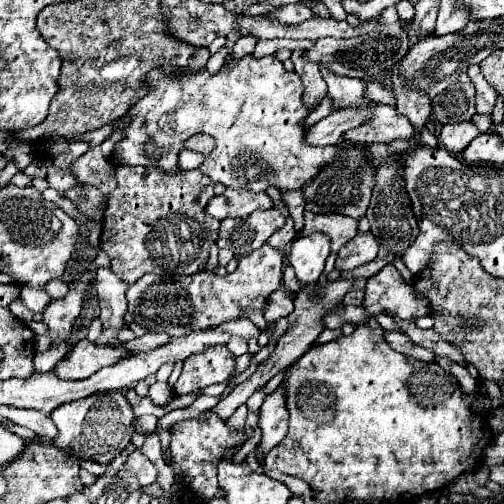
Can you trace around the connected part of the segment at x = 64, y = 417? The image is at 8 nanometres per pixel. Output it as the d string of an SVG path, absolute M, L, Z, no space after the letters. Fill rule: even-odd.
M122 391L110 393L94 393L92 397L84 397L78 401L70 401L52 411L52 421L58 427L58 437L54 445L58 449L68 447L72 453L78 453L78 459L90 459L100 465L106 465L120 453L134 435L134 411L126 401Z

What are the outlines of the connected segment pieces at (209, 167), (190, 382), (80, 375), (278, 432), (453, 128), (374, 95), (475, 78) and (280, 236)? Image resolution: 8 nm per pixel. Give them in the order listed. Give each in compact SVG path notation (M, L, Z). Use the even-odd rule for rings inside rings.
M244 55L242 59L232 59L230 63L224 63L222 69L220 69L218 73L210 73L208 69L200 69L200 71L194 71L194 73L168 73L168 75L166 75L166 73L162 73L160 69L152 69L152 71L146 75L144 85L148 87L148 89L146 89L146 95L140 97L140 99L126 111L126 115L122 117L122 119L126 121L124 127L114 129L114 131L120 131L120 133L124 135L124 137L114 145L114 151L112 151L112 163L114 163L116 167L118 167L118 165L158 165L158 169L162 169L162 171L166 171L166 173L180 173L182 169L178 169L178 151L182 149L182 141L188 139L188 137L192 137L192 135L196 135L196 133L206 133L206 135L214 137L216 147L214 147L212 153L206 157L206 161L200 165L200 171L202 171L204 175L212 177L212 181L220 181L220 183L224 183L226 187L250 189L250 191L264 191L264 189L270 187L270 185L274 185L274 187L278 187L278 189L300 189L306 181L310 181L310 179L320 171L320 167L324 167L326 163L330 163L330 161L334 159L334 155L338 153L338 147L336 147L336 145L332 145L332 147L308 147L308 145L304 143L304 129L300 127L300 121L308 115L308 109L306 109L304 103L302 103L302 91L304 91L302 81L300 81L300 77L298 77L296 73L288 73L288 71L282 67L282 63L280 63L274 55L262 57L262 59L256 59L256 57L252 57L252 55ZM148 141L154 143L158 149L162 149L162 157L160 157L160 159L156 159L156 161L146 159L146 155L144 155L144 145L146 145Z
M226 345L194 353L184 361L184 369L174 385L174 393L186 395L204 389L208 385L228 381L230 375L234 373L234 367L236 367L236 357L226 349Z
M82 339L72 347L72 351L62 361L56 363L52 371L60 379L84 379L106 365L118 363L122 355L126 355L124 347L98 347L96 343Z
M276 389L264 399L258 417L260 417L258 427L262 431L262 439L254 451L256 451L256 457L262 457L272 447L276 447L288 433L288 413L286 413L282 389Z
M462 121L462 123L446 123L440 133L442 145L450 153L460 153L476 135L480 135L478 127L472 121Z
M368 82L366 86L366 95L374 102L385 105L396 106L396 98L392 90L387 90L377 82Z
M470 65L468 75L470 75L470 79L476 87L476 111L480 115L492 115L498 93L486 83L486 79L482 77L482 71L480 71L478 65Z
M288 217L288 219L286 219L286 225L284 225L282 229L278 229L278 233L274 233L274 237L270 237L268 245L276 247L276 249L284 249L284 247L294 239L294 235L296 235L294 221L292 221L292 217Z

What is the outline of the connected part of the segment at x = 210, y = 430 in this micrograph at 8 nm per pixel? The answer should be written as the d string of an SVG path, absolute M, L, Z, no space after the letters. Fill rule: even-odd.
M196 417L190 421L180 421L174 425L174 433L172 433L172 441L170 441L170 455L174 459L176 465L176 473L180 473L182 477L182 485L184 485L184 497L182 501L188 503L188 499L198 497L202 501L212 499L214 495L224 495L222 489L218 487L218 479L216 479L216 465L222 459L222 453L226 449L232 449L236 443L244 441L246 435L244 431L234 433L232 429L228 429L226 421L218 419L218 417Z

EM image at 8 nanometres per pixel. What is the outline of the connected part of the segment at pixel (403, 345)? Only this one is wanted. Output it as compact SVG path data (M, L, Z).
M386 331L384 333L384 339L390 341L390 345L404 353L404 355L410 355L410 357L416 357L416 359L424 359L424 361L434 361L436 359L436 353L434 351L428 351L420 345L414 345L404 333L398 333L398 331Z

